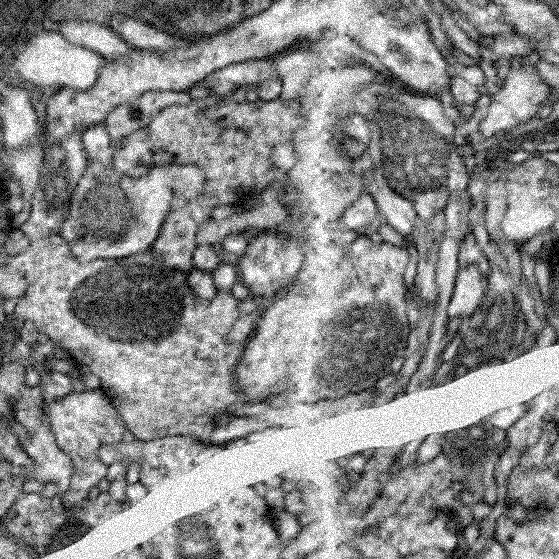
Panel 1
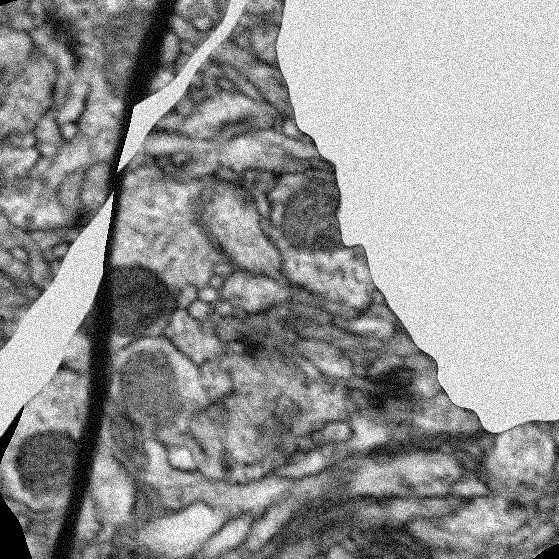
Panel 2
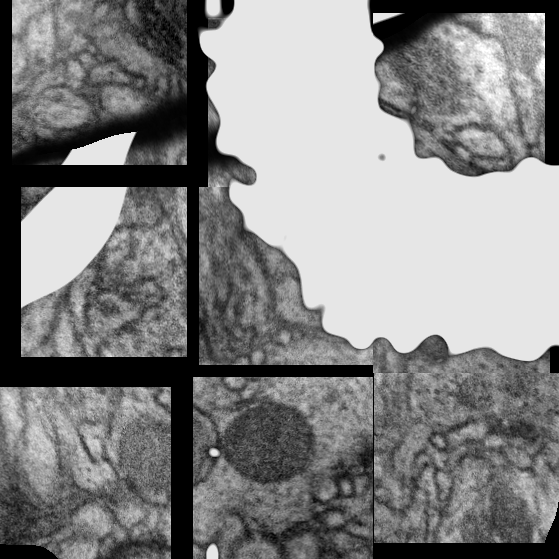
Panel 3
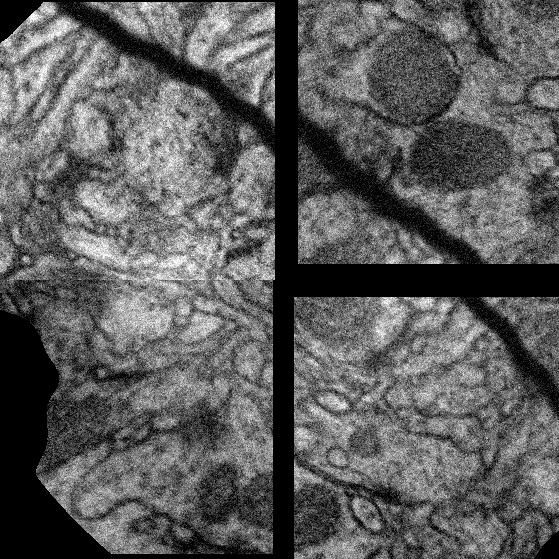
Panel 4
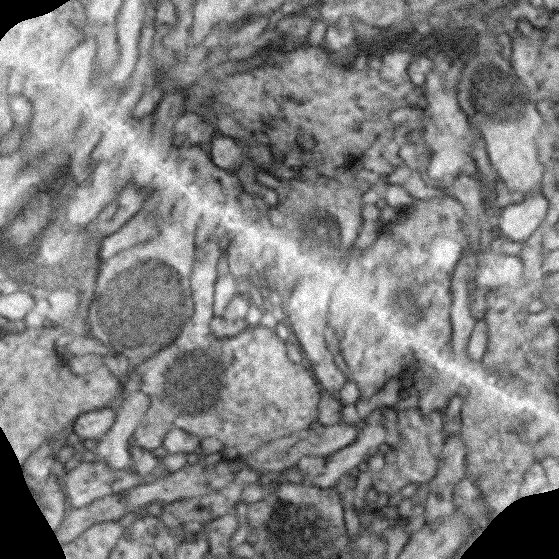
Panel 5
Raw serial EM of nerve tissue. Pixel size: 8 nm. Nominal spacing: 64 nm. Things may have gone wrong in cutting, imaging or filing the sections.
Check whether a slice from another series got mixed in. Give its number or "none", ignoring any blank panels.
none

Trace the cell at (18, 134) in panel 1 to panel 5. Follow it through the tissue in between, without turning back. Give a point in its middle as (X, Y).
(63, 302)

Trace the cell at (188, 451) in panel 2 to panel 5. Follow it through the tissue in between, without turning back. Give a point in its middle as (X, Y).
(142, 226)

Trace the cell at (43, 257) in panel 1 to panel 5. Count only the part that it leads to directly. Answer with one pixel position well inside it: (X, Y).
(241, 394)

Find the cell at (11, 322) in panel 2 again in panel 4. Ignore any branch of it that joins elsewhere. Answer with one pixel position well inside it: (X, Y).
(550, 94)

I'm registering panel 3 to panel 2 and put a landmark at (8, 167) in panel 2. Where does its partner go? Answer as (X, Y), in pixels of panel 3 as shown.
(425, 495)

